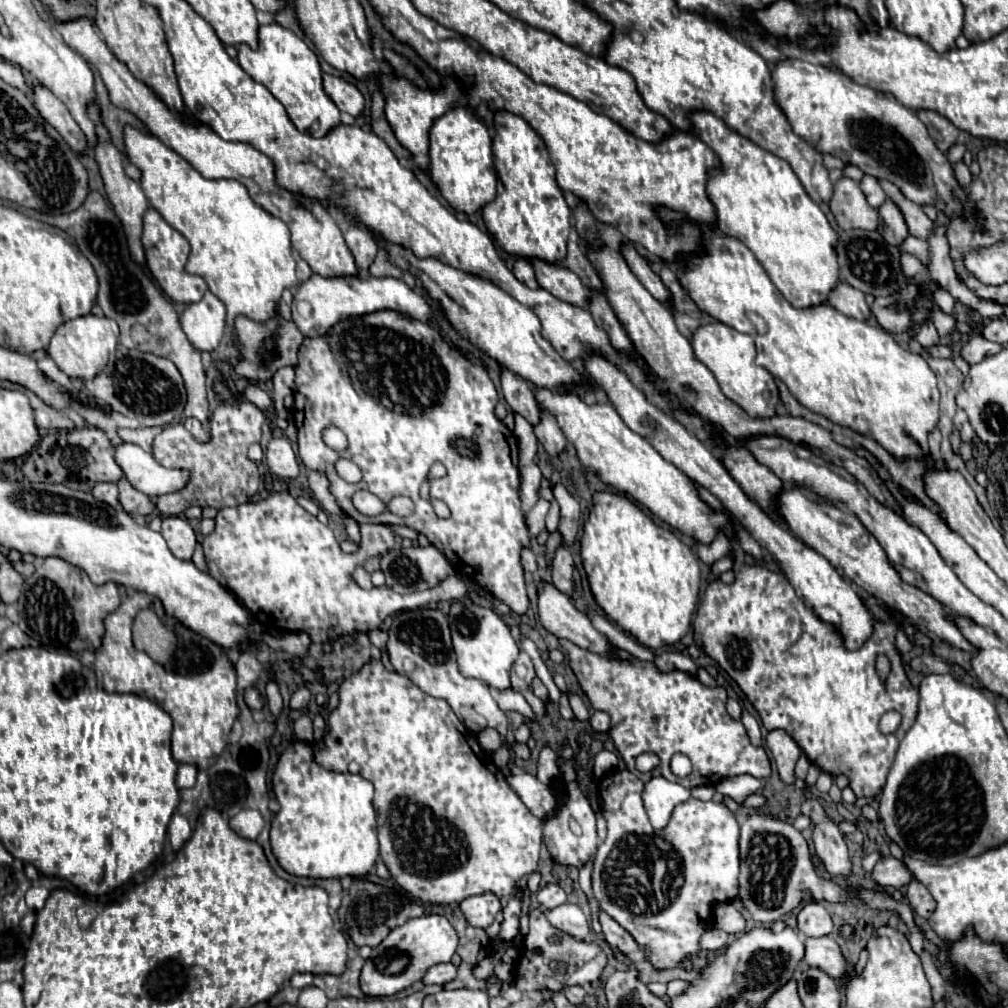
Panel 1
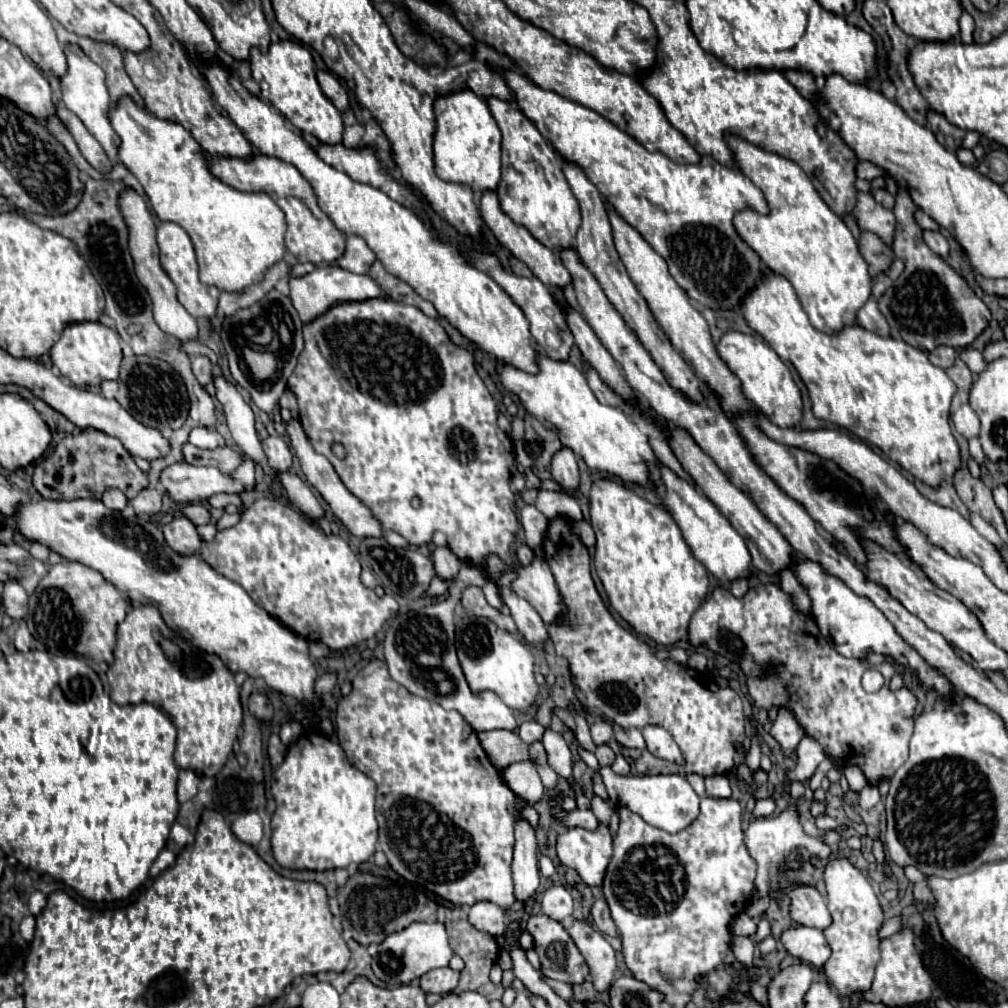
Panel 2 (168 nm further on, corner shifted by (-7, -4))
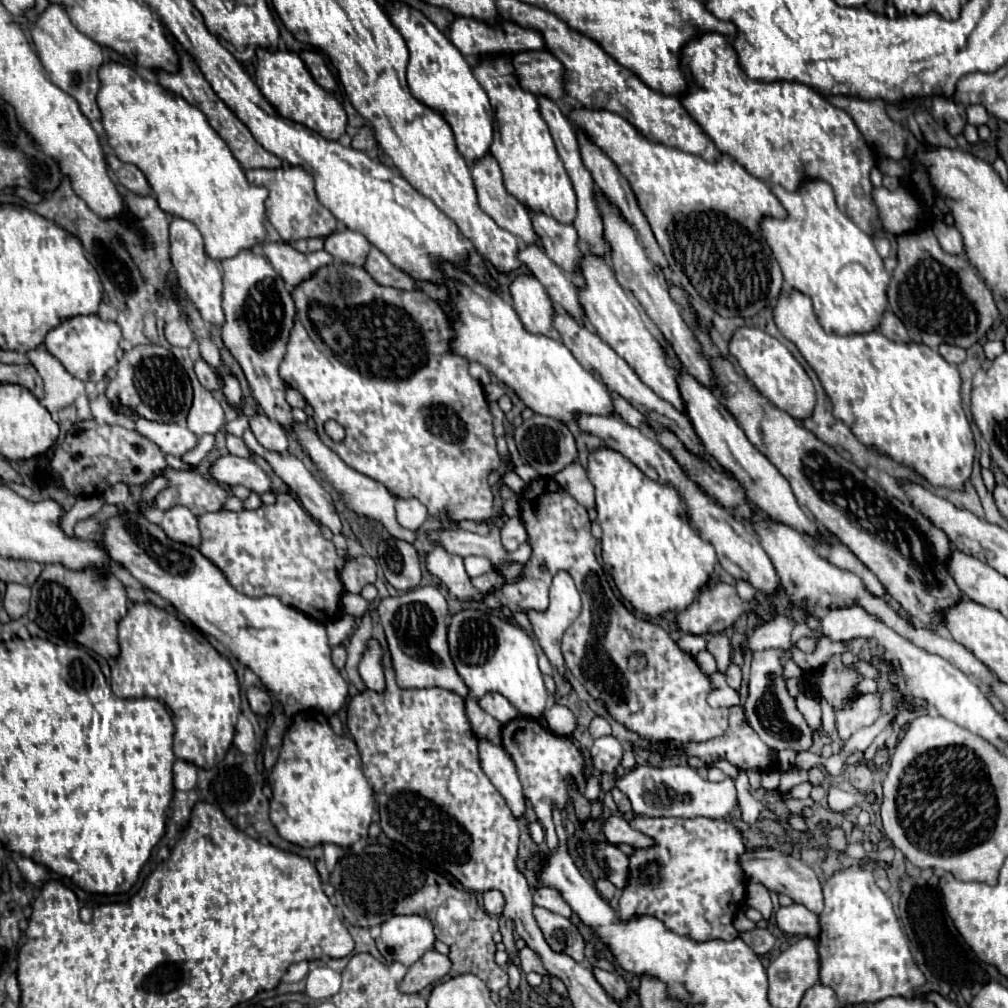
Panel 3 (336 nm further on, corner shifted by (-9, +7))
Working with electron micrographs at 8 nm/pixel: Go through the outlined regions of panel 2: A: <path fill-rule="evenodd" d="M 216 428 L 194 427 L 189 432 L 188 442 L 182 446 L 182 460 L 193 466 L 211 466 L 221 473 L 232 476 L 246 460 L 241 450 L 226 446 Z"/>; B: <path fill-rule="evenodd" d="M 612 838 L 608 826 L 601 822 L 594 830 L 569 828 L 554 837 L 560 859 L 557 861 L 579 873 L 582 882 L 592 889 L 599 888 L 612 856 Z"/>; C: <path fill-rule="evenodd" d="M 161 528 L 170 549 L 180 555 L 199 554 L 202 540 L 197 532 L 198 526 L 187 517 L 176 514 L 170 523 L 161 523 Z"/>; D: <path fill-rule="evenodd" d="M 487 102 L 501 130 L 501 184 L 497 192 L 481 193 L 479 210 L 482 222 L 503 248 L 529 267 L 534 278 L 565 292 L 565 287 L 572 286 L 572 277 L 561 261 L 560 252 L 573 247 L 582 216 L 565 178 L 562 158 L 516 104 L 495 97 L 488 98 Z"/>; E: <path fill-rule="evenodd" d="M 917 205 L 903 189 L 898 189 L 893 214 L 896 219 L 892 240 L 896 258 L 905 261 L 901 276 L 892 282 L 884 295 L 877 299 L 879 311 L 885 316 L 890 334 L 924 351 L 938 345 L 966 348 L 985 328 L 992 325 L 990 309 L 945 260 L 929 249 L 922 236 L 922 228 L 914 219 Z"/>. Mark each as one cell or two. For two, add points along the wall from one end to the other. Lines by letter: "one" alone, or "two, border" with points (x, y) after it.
A: two, border (188, 442), (190, 441), (195, 446), (204, 449), (225, 446)
B: one
C: one
D: two, border (496, 192), (498, 206), (511, 219), (524, 227), (542, 244), (553, 251), (559, 252)
E: one

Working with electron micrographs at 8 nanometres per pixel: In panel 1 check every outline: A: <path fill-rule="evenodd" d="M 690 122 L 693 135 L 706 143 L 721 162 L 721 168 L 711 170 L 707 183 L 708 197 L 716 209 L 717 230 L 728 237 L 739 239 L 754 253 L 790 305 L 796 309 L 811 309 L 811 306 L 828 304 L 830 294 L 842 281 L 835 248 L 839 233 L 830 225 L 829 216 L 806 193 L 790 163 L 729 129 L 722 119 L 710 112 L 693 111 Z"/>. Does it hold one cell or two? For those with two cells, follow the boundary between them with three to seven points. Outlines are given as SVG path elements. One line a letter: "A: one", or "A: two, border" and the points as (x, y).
A: one

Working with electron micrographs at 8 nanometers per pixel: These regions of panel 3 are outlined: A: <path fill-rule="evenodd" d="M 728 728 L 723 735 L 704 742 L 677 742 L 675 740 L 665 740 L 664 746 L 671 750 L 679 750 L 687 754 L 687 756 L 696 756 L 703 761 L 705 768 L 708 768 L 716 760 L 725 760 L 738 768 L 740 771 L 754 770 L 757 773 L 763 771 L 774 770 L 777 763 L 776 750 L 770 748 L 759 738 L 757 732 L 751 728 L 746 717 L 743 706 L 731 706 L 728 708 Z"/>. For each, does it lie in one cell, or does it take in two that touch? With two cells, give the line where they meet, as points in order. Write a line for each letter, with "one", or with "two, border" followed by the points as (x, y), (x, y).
A: one

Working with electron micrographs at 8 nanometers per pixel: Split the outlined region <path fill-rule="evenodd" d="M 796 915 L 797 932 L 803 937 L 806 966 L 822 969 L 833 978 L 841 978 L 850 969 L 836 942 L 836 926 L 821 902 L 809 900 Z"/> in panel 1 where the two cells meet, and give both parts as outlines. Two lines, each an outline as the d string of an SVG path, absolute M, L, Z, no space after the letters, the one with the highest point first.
M809 900L796 915L797 932L802 937L823 937L836 933L836 926L821 902Z
M836 933L823 937L803 937L803 940L804 965L822 969L824 973L833 978L845 976L850 968L836 942Z

